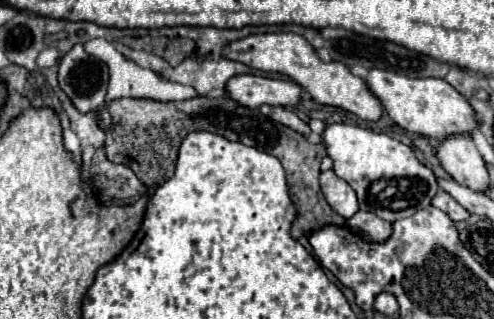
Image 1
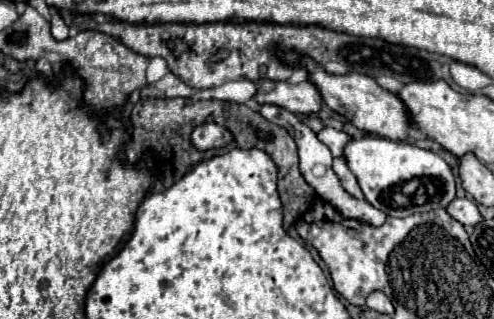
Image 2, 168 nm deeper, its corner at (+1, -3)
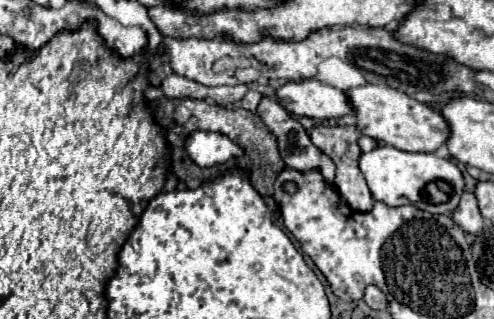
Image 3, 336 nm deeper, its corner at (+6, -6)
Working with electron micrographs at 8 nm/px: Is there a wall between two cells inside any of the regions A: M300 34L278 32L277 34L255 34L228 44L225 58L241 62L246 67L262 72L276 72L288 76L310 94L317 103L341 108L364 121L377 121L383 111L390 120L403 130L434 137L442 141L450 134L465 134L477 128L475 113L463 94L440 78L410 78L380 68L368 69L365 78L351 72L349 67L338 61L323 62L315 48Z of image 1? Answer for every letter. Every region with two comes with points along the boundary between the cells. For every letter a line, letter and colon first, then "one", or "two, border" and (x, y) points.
A: two, border (365, 80), (367, 88), (379, 101), (383, 110)

